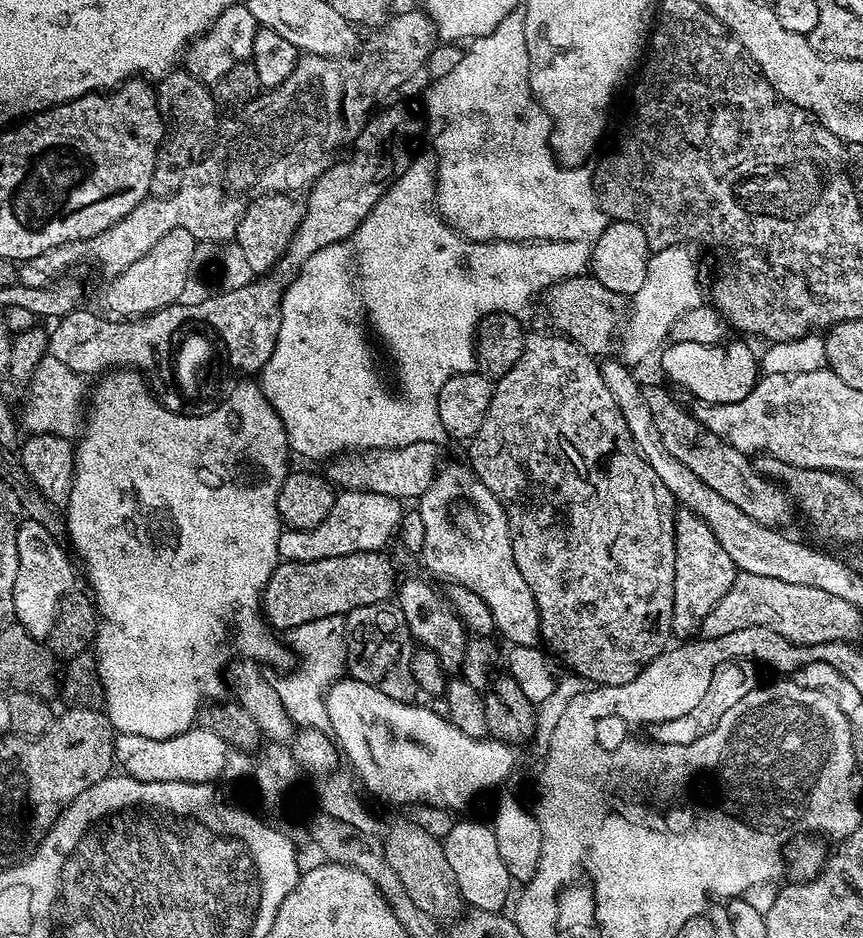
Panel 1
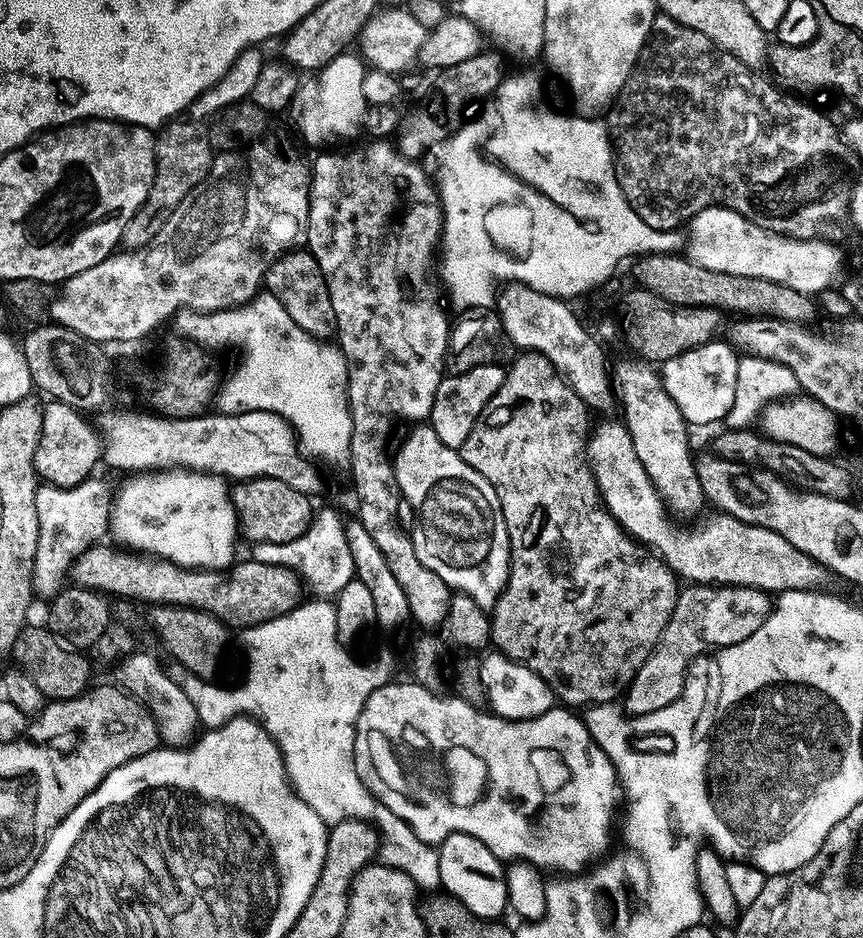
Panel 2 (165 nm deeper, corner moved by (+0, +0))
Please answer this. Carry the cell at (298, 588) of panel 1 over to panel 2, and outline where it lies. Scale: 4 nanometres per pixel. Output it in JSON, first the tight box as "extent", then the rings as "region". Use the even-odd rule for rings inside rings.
{"extent":[144,558,305,630],"region":[[[150,558],[144,564],[144,606],[193,608],[209,612],[232,630],[243,630],[253,624],[273,620],[294,610],[305,599],[305,585],[299,576],[288,568],[270,566],[251,558],[241,559],[227,569],[225,580],[216,584],[217,573],[212,570],[183,568],[168,560]]]}

